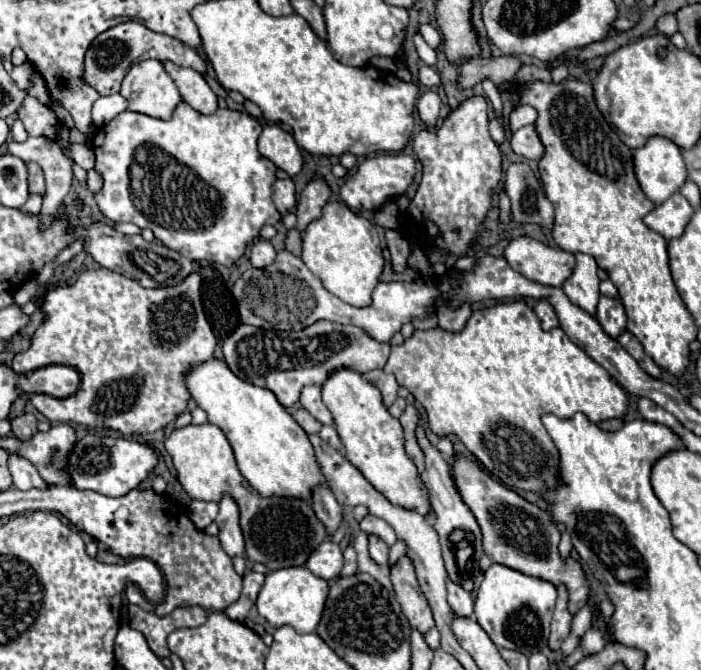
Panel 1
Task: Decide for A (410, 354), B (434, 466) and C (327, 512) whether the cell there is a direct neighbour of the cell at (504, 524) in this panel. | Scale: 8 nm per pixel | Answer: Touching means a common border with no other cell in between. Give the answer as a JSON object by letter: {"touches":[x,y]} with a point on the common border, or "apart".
{"A":{"touches":[495,477]},"B":{"touches":[468,508]},"C":"apart"}

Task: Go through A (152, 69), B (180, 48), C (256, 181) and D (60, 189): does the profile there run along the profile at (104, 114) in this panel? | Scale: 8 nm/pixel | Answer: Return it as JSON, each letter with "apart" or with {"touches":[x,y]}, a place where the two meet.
{"A":{"touches":[125,100]},"B":{"touches":[109,94]},"C":{"touches":[113,118]},"D":"apart"}

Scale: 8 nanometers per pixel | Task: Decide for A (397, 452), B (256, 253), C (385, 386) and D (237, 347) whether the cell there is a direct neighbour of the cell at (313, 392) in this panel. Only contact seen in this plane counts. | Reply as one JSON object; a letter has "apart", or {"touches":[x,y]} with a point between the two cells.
{"A":{"touches":[326,406]},"B":"apart","C":"apart","D":{"touches":[303,388]}}

